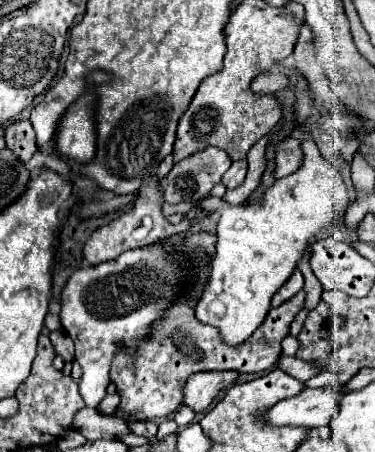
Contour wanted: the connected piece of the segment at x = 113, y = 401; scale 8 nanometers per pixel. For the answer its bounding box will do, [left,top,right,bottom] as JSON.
[98,393,120,415]

